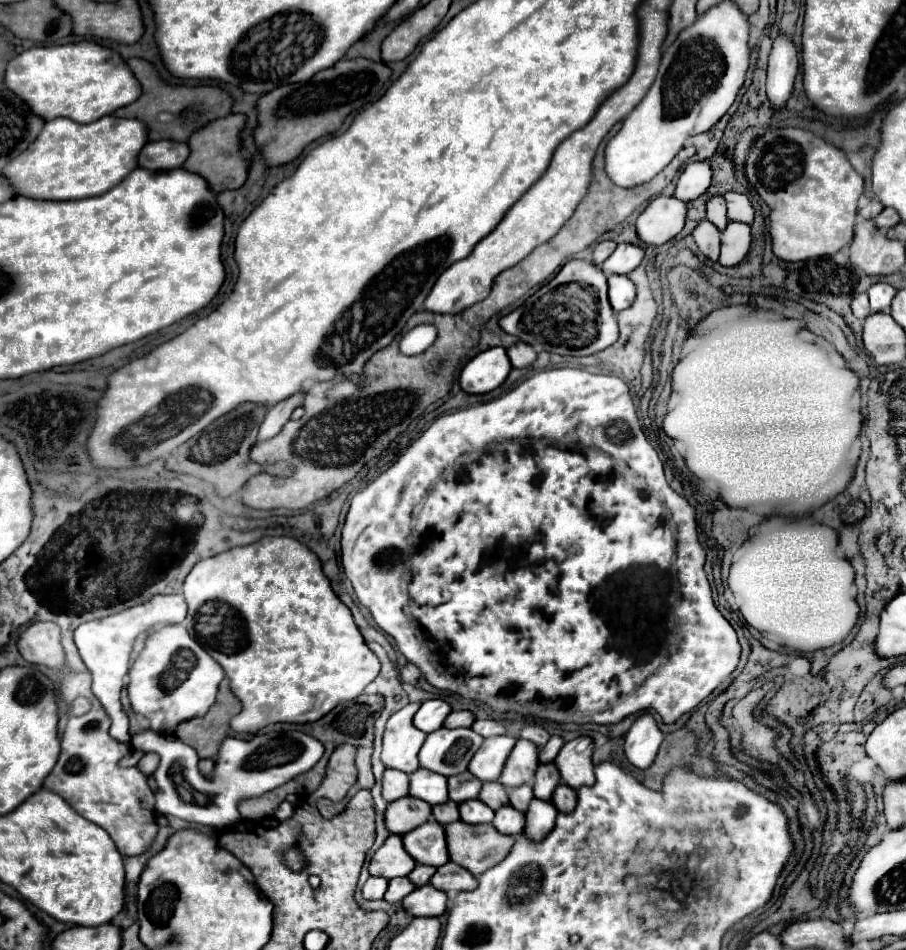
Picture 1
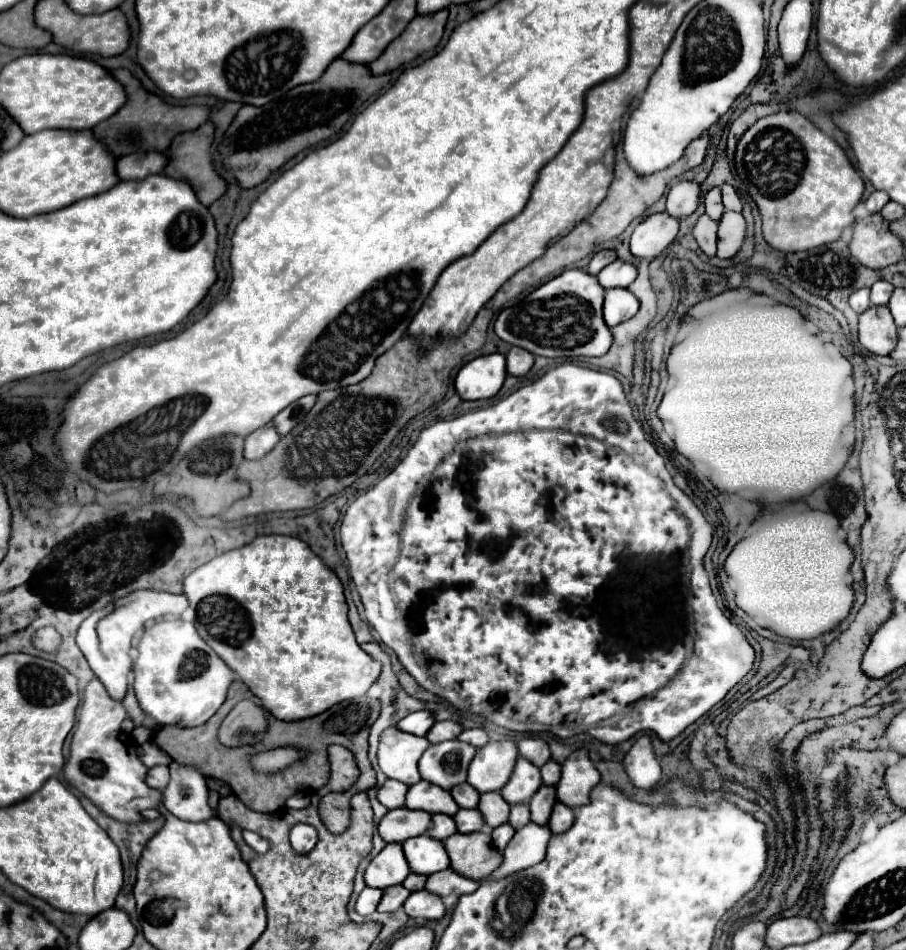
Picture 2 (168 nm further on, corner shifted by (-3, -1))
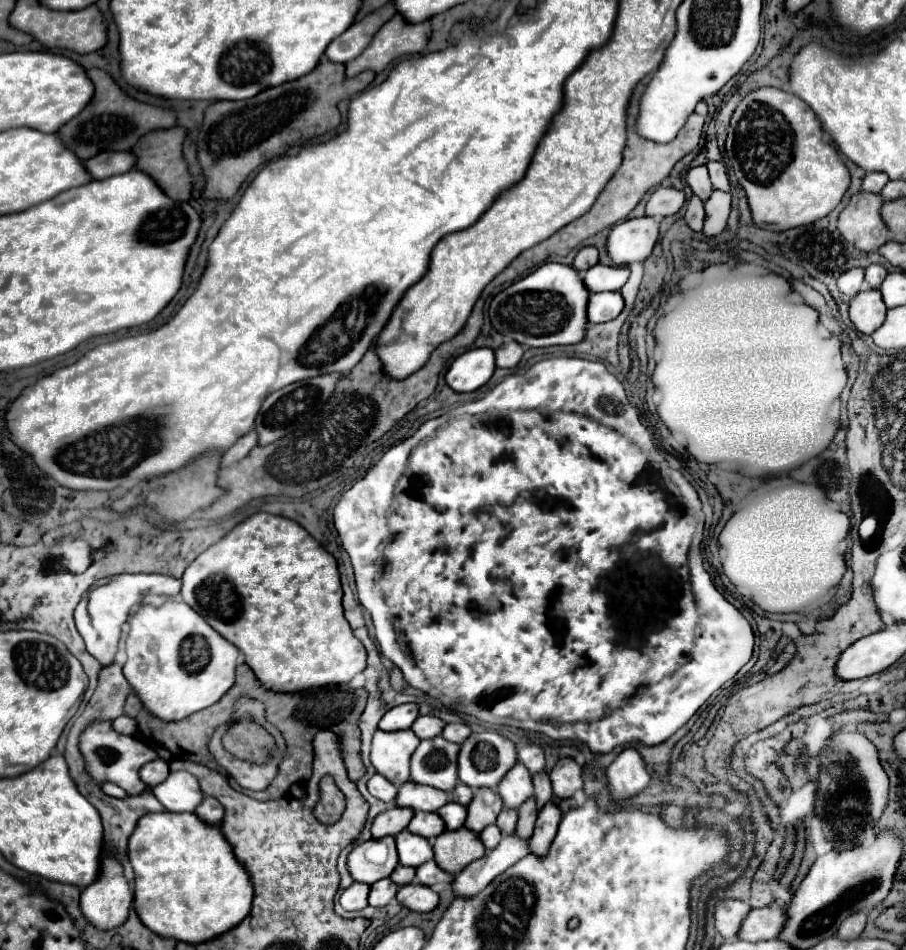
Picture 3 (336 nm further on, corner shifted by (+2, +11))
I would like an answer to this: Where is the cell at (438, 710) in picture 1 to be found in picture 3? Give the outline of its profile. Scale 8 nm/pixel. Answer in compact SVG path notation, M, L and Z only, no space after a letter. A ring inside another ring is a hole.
M405 703L405 705L397 705L393 709L389 709L381 721L379 721L379 729L381 731L401 731L401 729L409 729L413 725L413 721L417 719L417 705L415 703Z

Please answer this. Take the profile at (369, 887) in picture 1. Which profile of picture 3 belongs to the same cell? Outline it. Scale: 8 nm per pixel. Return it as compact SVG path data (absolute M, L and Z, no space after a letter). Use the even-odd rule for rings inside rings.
M351 883L343 893L341 893L341 907L347 911L357 911L367 907L367 895L369 895L369 885L365 883Z

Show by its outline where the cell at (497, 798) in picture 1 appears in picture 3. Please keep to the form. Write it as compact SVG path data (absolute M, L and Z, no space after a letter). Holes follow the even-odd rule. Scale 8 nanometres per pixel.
M477 789L473 801L467 807L465 827L473 833L481 833L481 829L495 823L497 815L503 809L501 797L491 789Z

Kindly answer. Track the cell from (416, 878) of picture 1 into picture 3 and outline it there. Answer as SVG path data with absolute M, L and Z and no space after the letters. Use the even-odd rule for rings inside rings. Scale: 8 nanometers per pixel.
M397 865L395 871L391 873L391 881L397 883L399 887L411 883L413 877L415 877L415 869L413 869L413 867L403 867L403 865Z

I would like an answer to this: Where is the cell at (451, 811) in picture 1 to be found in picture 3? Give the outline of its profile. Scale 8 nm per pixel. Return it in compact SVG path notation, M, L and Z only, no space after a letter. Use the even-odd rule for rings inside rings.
M417 811L411 819L411 823L407 825L407 829L411 833L417 833L417 835L425 837L425 839L435 839L437 835L441 835L445 831L445 823L437 813Z

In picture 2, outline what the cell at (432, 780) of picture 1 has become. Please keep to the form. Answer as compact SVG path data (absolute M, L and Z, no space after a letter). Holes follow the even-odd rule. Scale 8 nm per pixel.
M418 781L408 789L406 795L408 809L422 809L428 813L446 813L454 815L460 807L450 797L448 789L438 789L438 785L430 785L430 781Z

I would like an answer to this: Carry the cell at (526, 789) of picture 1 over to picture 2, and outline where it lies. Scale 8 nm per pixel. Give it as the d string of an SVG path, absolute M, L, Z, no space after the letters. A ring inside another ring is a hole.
M512 805L508 823L510 823L514 829L520 829L520 827L524 827L528 821L530 821L530 809L528 809L528 805Z

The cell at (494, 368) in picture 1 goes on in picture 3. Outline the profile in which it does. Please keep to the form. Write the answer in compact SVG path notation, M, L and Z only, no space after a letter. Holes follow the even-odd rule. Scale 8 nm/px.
M471 349L451 363L445 379L453 391L469 393L483 387L491 379L493 371L495 371L493 349Z

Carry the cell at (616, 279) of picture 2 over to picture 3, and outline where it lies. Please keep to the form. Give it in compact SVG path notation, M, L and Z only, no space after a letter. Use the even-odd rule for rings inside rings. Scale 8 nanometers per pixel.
M595 265L591 267L583 283L589 293L603 293L603 291L619 291L629 277L627 267L607 267L607 265Z

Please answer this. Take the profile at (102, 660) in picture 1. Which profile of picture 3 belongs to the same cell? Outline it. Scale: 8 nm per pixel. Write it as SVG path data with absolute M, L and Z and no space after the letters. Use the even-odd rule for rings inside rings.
M115 575L111 579L107 579L105 585L99 585L95 589L91 589L89 593L89 603L87 603L87 613L91 619L91 627L97 635L97 641L85 641L87 651L101 663L101 665L109 665L117 653L117 643L121 637L121 623L127 621L129 611L133 605L141 603L143 597L153 591L153 595L169 595L169 597L177 597L181 591L181 579L169 577L169 575Z

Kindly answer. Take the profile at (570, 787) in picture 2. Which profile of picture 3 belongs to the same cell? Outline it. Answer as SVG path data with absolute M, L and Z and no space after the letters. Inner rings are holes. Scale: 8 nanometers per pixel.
M569 757L557 761L557 765L549 773L549 779L551 779L551 785L553 785L553 795L559 797L559 799L567 799L577 789L583 787L581 767Z

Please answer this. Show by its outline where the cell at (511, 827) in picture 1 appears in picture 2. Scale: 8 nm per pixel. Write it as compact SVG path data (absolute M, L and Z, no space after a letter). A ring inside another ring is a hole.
M504 823L504 825L500 825L500 827L496 827L494 831L492 831L492 839L494 839L494 845L498 847L498 849L504 849L506 845L508 845L508 841L514 837L514 827L512 825L508 825L508 823Z

